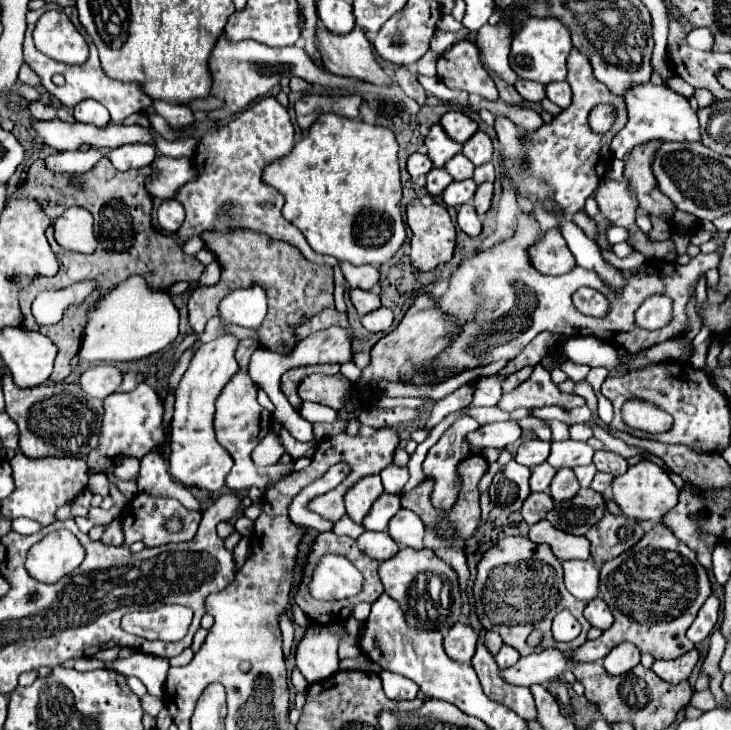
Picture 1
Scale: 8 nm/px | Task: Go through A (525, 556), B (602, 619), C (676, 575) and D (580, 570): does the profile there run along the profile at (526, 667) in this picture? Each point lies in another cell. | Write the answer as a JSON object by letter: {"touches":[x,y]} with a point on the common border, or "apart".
{"A":{"touches":[546,648]},"B":"apart","C":{"touches":[571,658]},"D":"apart"}

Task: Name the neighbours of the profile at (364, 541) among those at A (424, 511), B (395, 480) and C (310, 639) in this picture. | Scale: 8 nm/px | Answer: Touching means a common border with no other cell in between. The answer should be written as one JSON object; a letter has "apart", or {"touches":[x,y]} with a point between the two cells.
{"A":"apart","B":"apart","C":"apart"}

